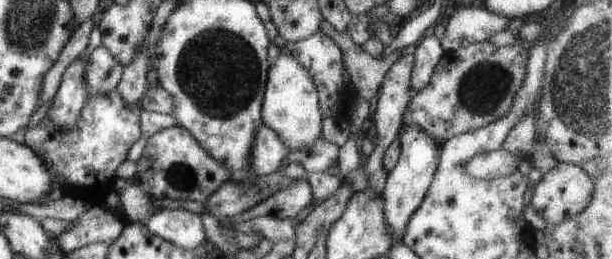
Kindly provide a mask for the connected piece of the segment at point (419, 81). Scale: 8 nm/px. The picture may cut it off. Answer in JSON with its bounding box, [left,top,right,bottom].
[409,35,444,98]

